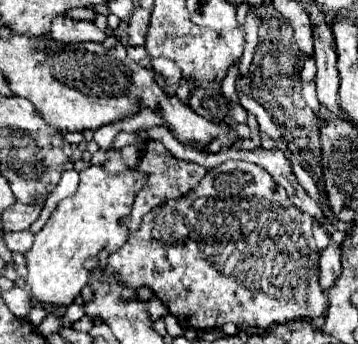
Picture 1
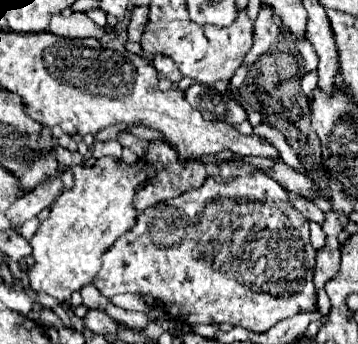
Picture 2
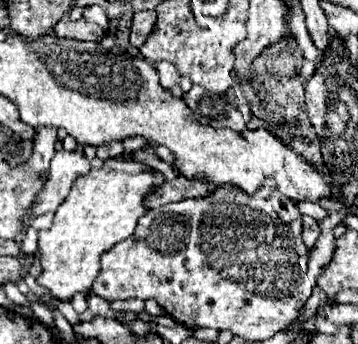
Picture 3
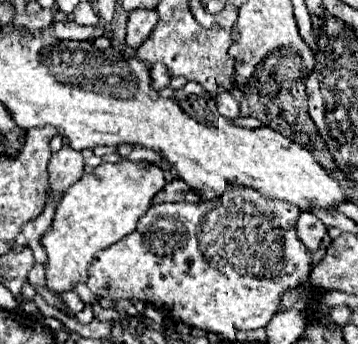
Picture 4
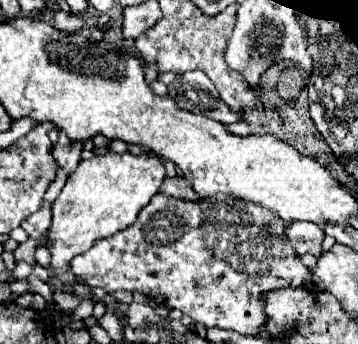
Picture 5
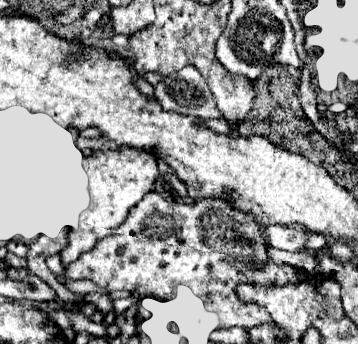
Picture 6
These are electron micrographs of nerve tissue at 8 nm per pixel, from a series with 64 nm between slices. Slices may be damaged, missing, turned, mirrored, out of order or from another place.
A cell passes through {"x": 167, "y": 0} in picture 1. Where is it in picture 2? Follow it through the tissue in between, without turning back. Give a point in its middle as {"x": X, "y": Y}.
{"x": 207, "y": 54}

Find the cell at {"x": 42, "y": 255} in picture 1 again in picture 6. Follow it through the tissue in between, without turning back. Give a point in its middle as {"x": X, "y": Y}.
{"x": 97, "y": 192}

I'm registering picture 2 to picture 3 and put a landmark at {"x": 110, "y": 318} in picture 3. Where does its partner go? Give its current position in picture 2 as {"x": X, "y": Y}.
{"x": 107, "y": 312}

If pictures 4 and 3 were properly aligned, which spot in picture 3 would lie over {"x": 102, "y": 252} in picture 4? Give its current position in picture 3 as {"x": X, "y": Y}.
{"x": 104, "y": 251}

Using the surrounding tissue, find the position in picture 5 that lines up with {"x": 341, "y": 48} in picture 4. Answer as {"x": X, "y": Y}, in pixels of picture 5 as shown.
{"x": 342, "y": 55}

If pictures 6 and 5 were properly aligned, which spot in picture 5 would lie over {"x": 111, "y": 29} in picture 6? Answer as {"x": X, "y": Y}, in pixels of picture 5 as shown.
{"x": 119, "y": 30}

